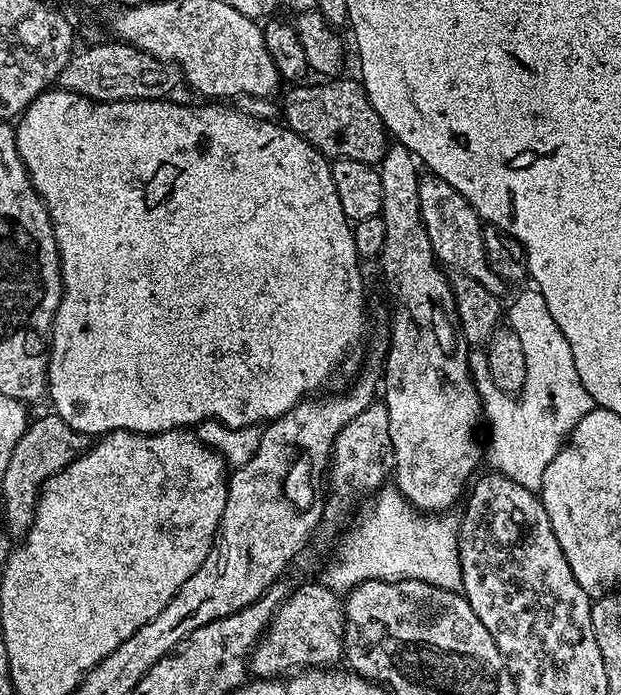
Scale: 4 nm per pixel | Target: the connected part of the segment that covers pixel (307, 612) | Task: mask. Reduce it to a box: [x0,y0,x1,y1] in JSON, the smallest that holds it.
[250,582,344,678]

